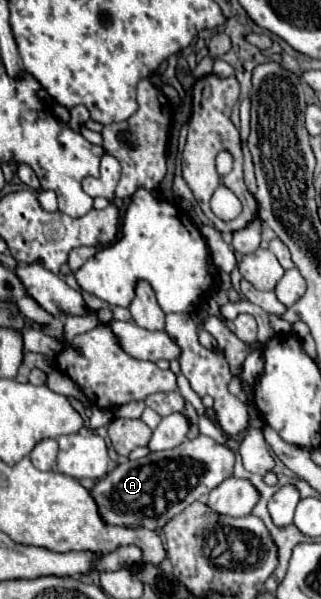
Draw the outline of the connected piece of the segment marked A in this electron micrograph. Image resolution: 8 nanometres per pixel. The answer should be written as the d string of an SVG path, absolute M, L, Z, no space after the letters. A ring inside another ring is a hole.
M199 435L195 439L187 439L175 449L149 453L143 459L117 465L111 473L93 485L91 497L95 499L105 525L131 529L145 527L157 531L193 501L203 499L221 481L231 477L233 463L235 453L231 449L217 445L217 441L211 437Z

